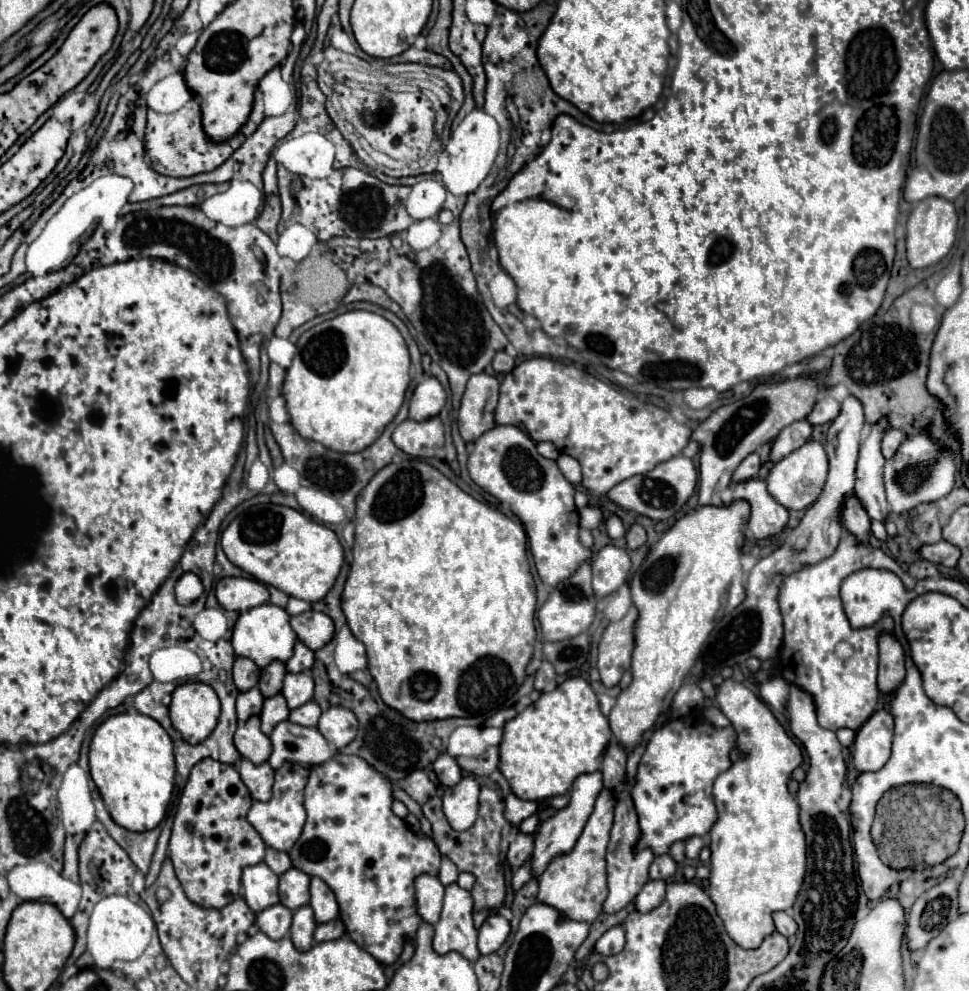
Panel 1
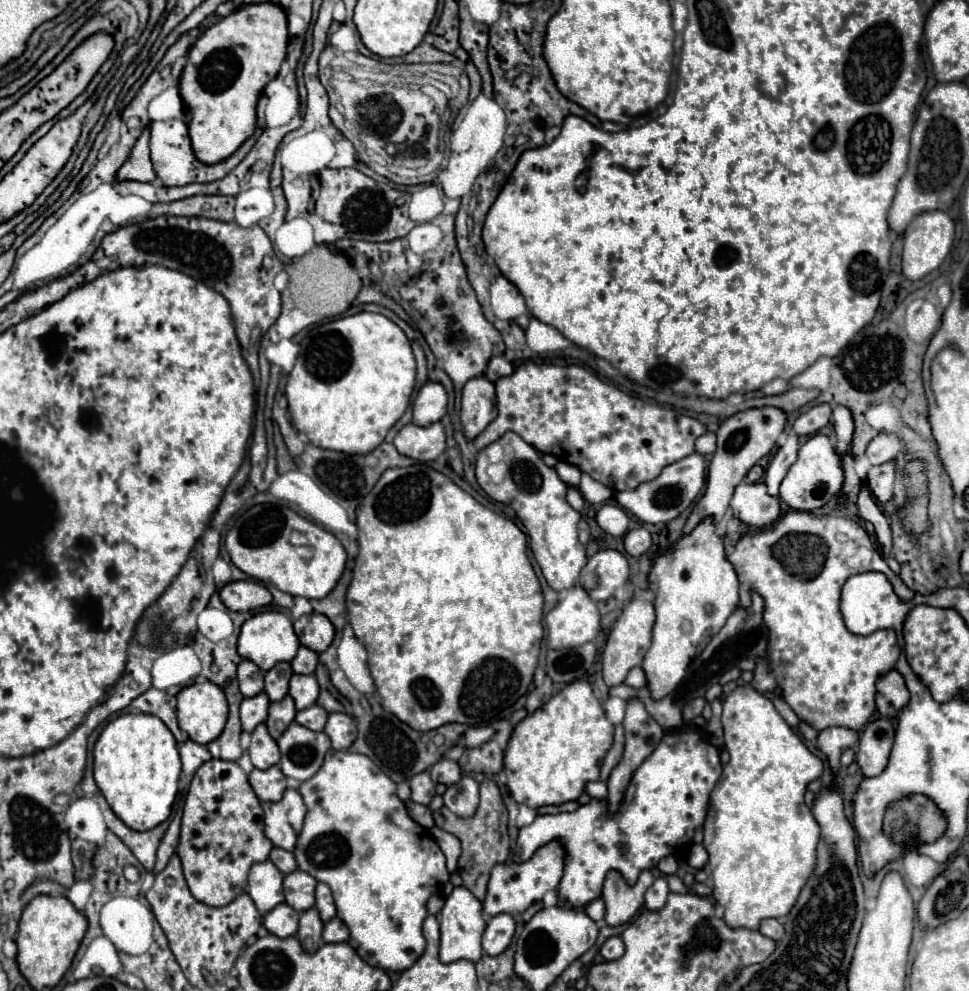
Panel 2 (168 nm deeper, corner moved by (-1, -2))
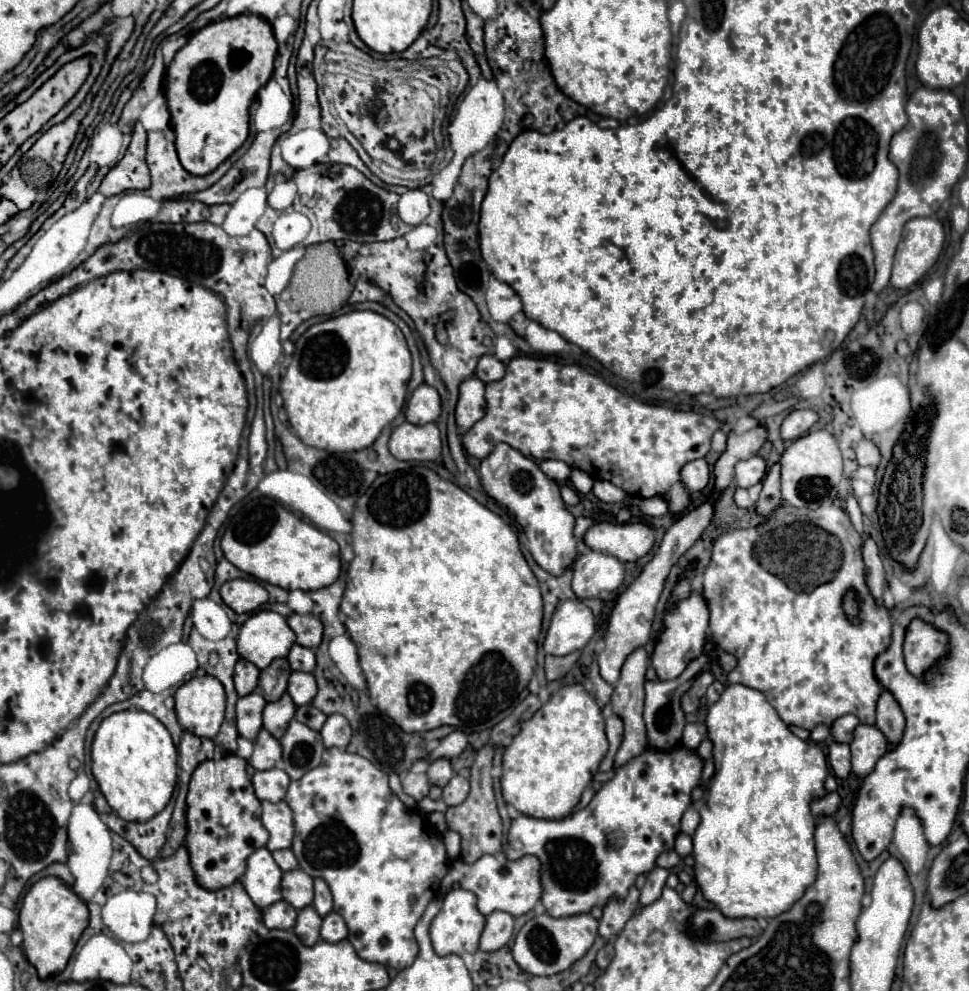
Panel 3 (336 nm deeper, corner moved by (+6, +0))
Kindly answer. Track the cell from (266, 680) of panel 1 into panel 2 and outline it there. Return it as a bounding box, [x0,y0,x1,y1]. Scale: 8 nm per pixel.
[265,663,293,701]

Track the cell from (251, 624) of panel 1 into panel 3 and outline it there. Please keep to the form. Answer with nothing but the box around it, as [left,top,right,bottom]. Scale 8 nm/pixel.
[238,611,296,669]

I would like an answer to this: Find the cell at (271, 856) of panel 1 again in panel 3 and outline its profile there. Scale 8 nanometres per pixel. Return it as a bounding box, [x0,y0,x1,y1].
[274,849,298,871]

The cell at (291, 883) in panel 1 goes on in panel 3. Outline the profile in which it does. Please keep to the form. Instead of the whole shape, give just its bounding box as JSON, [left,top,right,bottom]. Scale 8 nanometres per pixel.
[282,869,314,909]

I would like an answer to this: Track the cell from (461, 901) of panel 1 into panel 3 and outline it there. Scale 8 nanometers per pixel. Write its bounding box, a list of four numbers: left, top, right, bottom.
[430,889,486,955]

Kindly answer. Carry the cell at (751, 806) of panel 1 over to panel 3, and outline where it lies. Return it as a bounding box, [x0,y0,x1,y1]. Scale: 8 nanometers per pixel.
[692,685,828,919]

